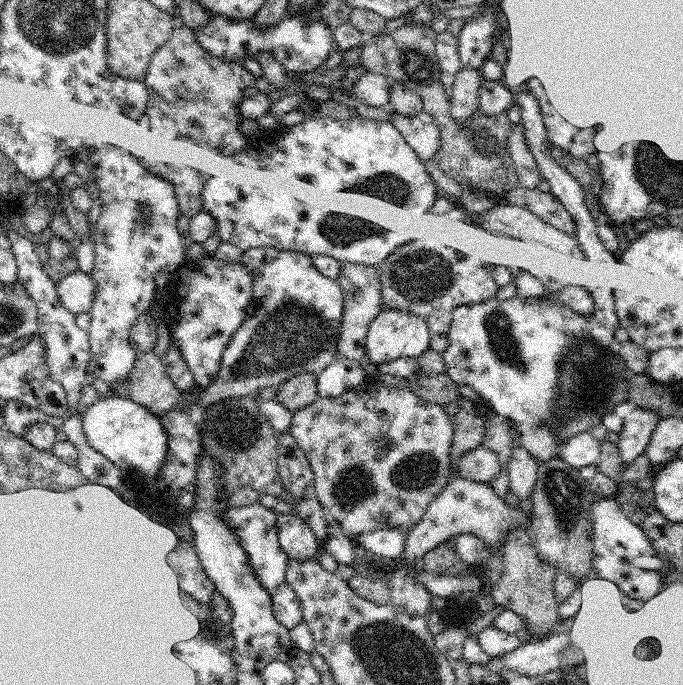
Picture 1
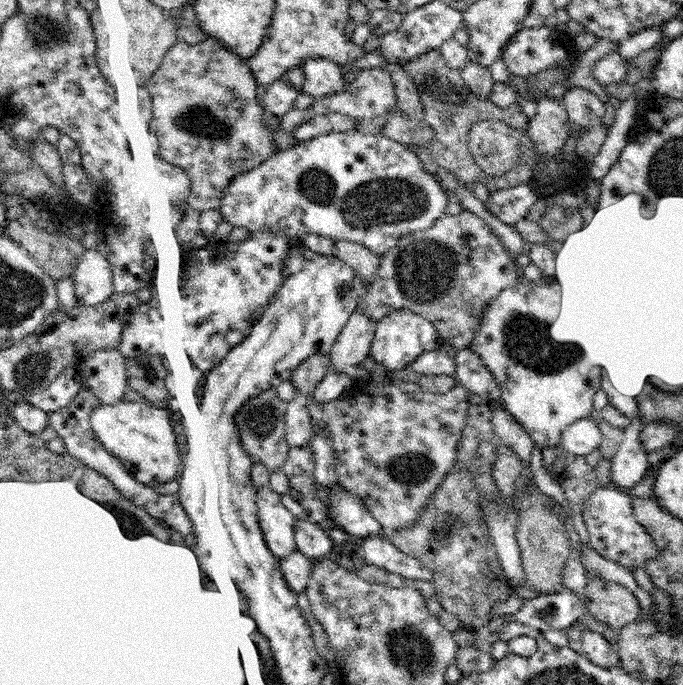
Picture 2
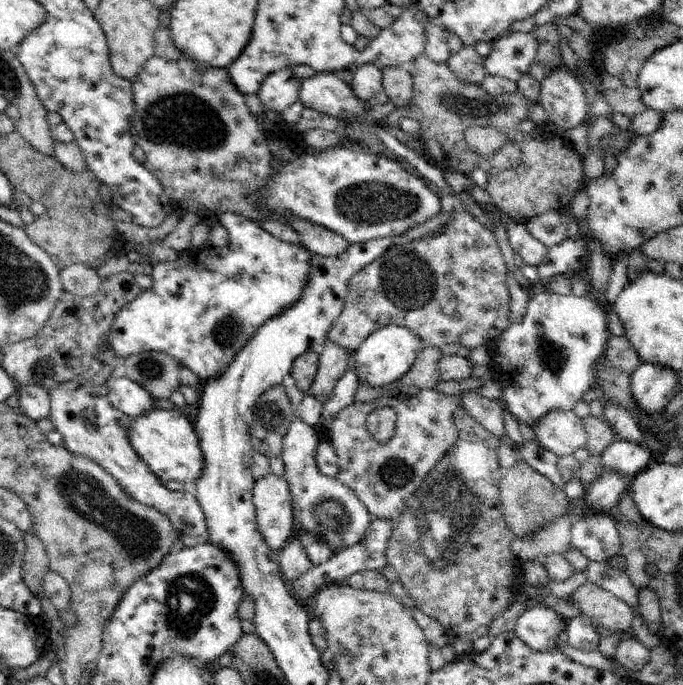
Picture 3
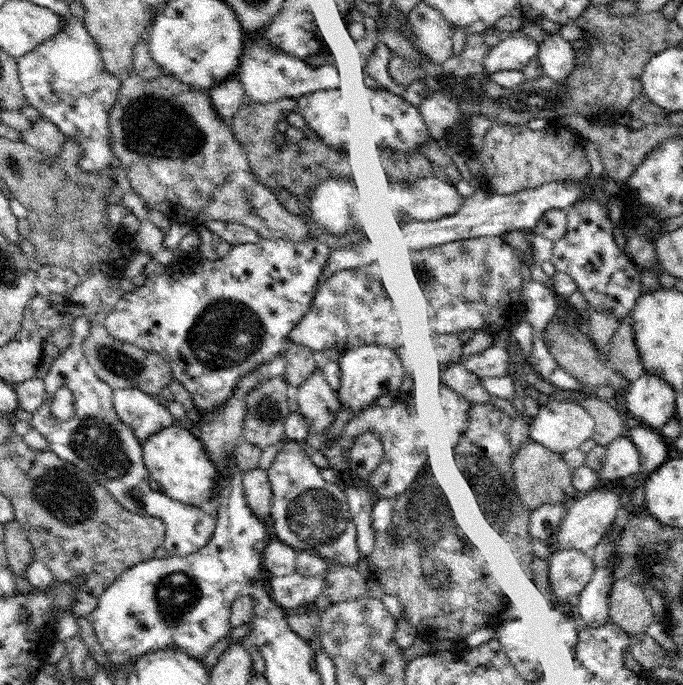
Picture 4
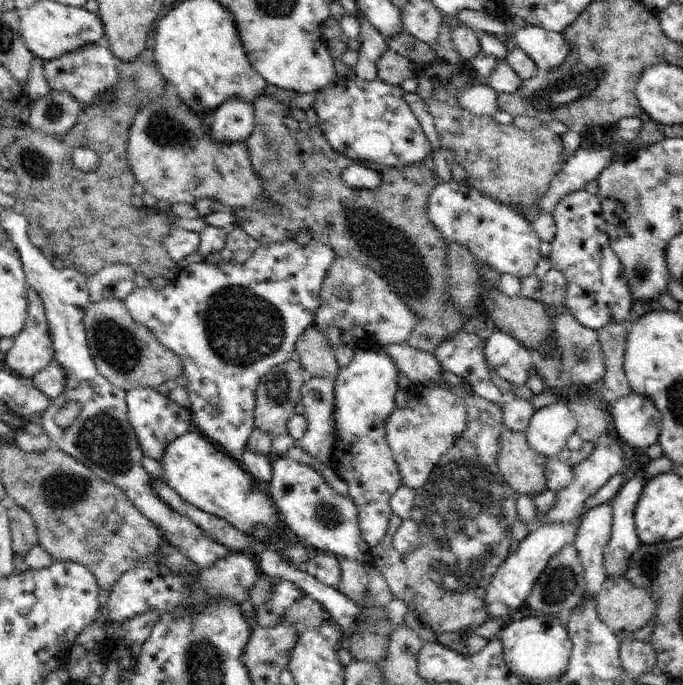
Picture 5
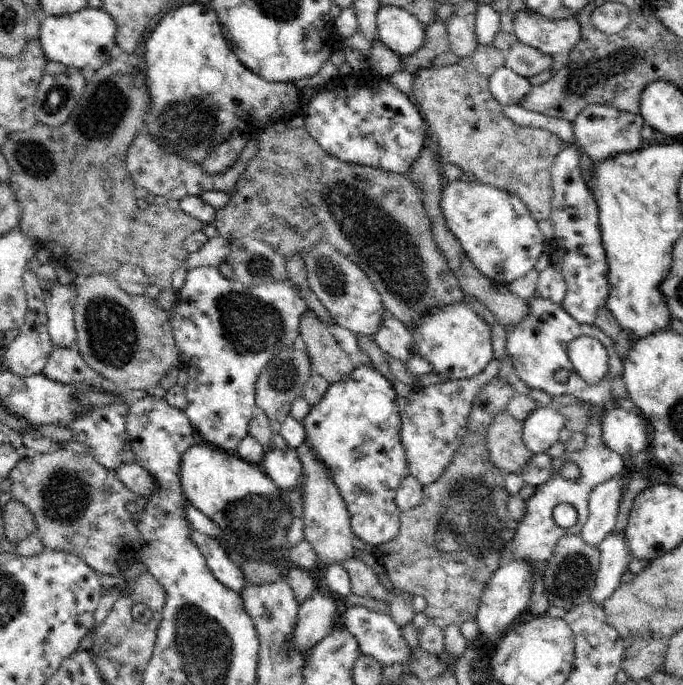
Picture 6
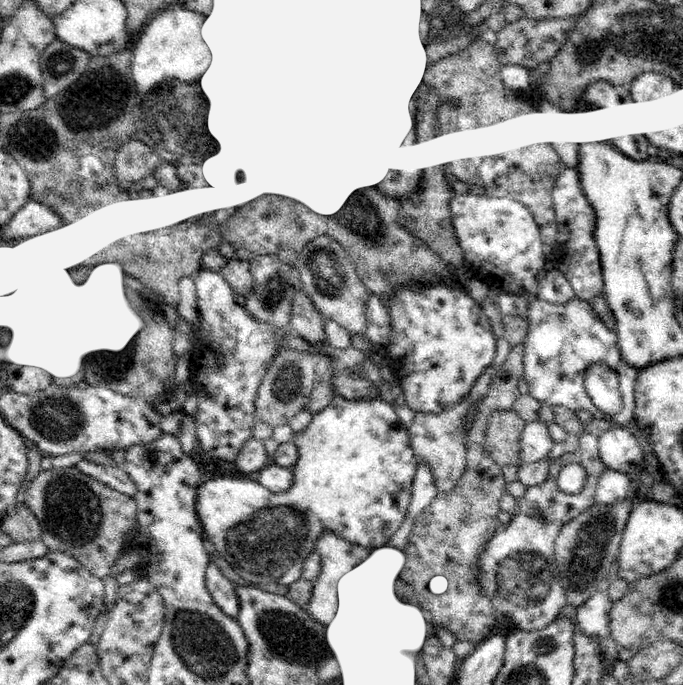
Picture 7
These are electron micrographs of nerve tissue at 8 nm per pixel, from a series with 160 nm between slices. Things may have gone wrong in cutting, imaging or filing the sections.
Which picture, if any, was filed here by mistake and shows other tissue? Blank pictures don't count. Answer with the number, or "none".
none

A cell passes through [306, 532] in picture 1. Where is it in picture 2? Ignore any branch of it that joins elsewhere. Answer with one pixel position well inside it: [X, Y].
[310, 538]

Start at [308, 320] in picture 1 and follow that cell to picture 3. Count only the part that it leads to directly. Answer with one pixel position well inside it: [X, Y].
[224, 416]

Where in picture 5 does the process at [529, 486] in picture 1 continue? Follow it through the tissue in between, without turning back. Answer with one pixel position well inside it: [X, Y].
[421, 367]

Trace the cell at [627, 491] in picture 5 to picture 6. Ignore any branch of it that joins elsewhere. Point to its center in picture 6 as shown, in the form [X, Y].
[615, 557]

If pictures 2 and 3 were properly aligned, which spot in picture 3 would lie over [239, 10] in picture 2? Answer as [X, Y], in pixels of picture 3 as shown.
[230, 12]

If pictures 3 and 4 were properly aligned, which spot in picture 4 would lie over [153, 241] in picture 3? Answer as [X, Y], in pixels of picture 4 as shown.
[139, 246]

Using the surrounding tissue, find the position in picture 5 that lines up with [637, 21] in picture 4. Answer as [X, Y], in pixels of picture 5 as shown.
[628, 24]

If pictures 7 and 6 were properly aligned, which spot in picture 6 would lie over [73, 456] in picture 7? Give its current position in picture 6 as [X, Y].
[68, 440]

